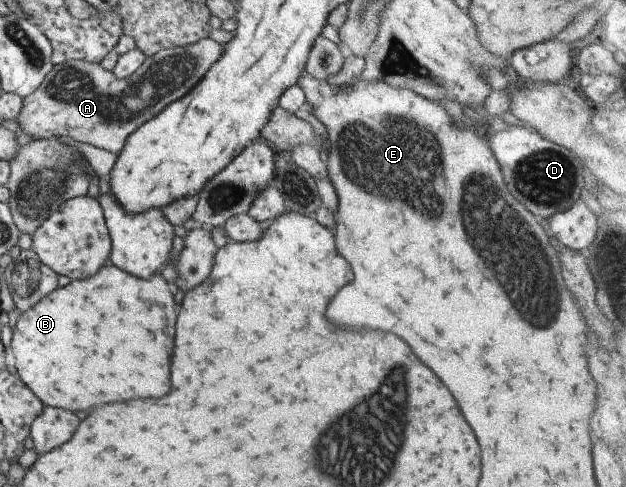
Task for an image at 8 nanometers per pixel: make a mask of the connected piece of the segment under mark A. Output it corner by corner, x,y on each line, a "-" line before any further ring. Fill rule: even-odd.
211,37
200,39
191,45
169,48
146,57
142,66
127,79
119,79
112,71
105,70
100,63
81,60
67,60
55,64
43,83
27,97
23,98
22,112
17,116
20,128
38,139
70,136
78,142
87,142
92,146
119,155
129,136
142,124
147,123
169,104
189,93
221,57
225,46

